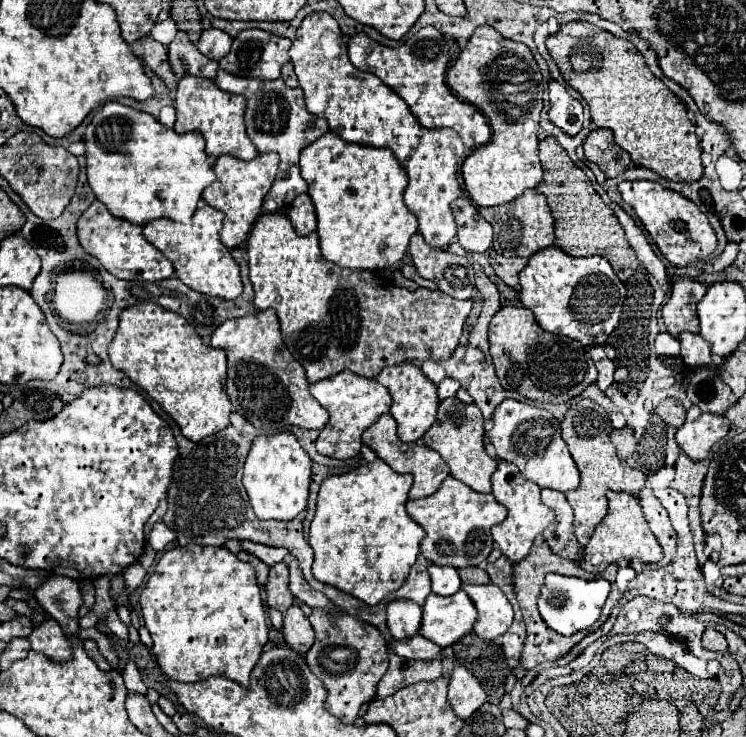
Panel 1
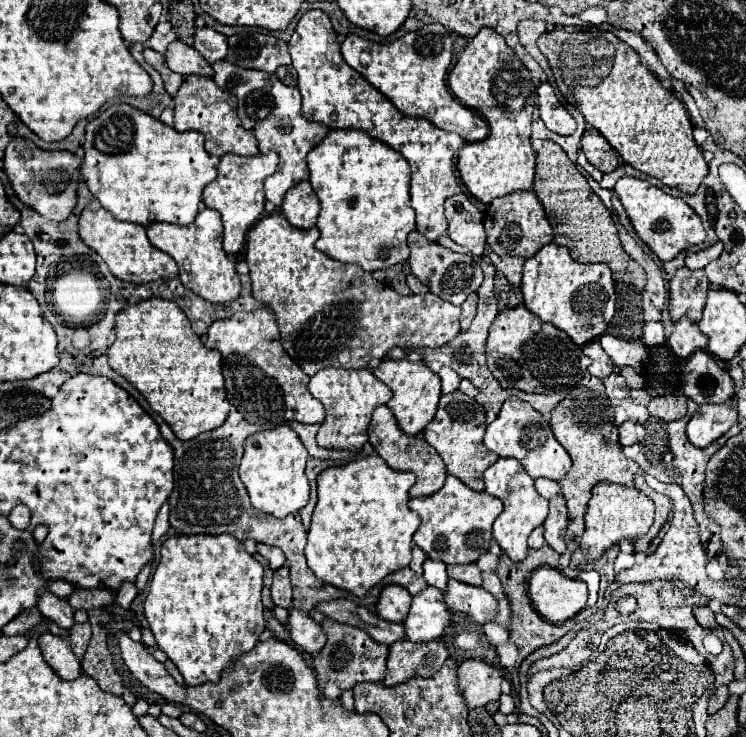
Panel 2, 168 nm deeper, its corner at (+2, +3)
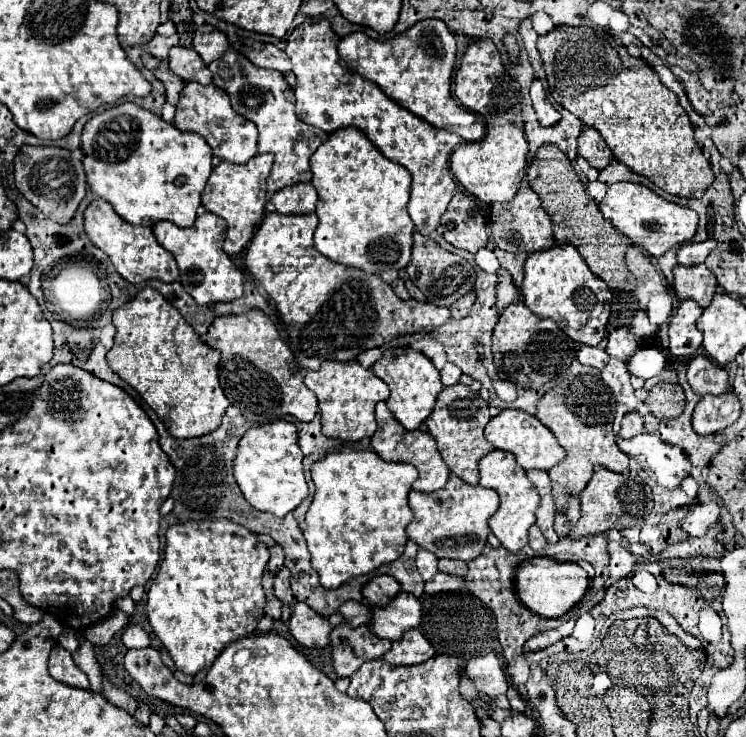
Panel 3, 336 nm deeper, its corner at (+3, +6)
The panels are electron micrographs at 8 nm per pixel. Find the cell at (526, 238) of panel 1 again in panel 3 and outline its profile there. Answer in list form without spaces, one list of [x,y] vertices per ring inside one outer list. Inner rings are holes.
[[[521,188],[511,202],[495,202],[491,204],[491,214],[489,214],[489,224],[487,224],[491,238],[495,240],[497,248],[507,250],[507,252],[539,252],[547,250],[555,244],[553,238],[553,224],[547,212],[541,208],[539,196],[531,188]]]

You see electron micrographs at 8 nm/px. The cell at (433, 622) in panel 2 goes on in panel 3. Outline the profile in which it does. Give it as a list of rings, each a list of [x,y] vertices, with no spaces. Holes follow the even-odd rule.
[[[399,592],[397,598],[385,606],[385,608],[375,608],[371,606],[375,614],[375,622],[369,622],[369,628],[379,636],[379,638],[389,638],[389,640],[401,640],[405,632],[419,628],[423,620],[423,602],[407,592]]]

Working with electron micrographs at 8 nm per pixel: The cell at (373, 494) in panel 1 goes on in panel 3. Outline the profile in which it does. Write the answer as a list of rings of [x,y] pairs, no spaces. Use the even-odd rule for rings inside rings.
[[[339,450],[329,452],[323,460],[311,466],[311,476],[315,482],[313,504],[305,516],[305,542],[311,554],[311,566],[319,572],[321,584],[325,588],[337,588],[351,580],[353,576],[365,576],[383,564],[397,560],[409,540],[405,528],[413,518],[407,494],[411,484],[417,480],[417,470],[411,464],[395,464],[381,460],[373,450]]]

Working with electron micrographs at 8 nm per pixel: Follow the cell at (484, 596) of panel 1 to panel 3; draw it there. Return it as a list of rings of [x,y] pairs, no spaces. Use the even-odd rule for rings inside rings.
[[[439,572],[431,582],[425,582],[425,592],[427,592],[427,594],[453,592],[453,590],[461,590],[463,586],[465,586],[465,580],[463,580],[463,578],[457,578],[457,576]]]

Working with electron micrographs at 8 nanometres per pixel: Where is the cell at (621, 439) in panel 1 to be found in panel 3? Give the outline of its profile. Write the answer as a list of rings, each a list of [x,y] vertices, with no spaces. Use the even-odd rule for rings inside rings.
[[[637,412],[627,414],[627,416],[623,418],[623,422],[621,422],[621,432],[619,432],[619,436],[623,436],[623,438],[633,438],[633,436],[637,436],[637,434],[641,434],[641,432],[643,432],[643,418],[641,418]]]

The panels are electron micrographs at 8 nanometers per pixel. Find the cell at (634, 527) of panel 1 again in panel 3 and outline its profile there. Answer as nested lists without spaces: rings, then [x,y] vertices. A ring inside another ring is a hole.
[[[595,466],[593,478],[589,486],[581,494],[581,520],[571,530],[571,540],[581,540],[585,536],[597,536],[611,528],[633,528],[639,520],[647,518],[653,510],[653,496],[651,488],[641,480],[631,478],[629,474],[615,474],[607,472],[607,468]]]

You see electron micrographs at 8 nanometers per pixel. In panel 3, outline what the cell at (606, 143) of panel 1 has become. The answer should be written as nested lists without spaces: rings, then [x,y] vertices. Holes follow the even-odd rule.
[[[585,128],[579,136],[579,154],[597,170],[603,170],[611,164],[613,154],[607,148],[605,140],[595,128]]]

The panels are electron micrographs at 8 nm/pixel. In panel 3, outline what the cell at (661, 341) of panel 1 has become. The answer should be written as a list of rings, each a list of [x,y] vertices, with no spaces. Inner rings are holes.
[[[639,310],[635,314],[635,318],[631,322],[631,332],[633,334],[637,334],[639,338],[651,338],[651,336],[657,334],[657,330],[659,330],[659,326],[657,324],[651,324],[649,318],[647,318],[647,314],[643,310]]]

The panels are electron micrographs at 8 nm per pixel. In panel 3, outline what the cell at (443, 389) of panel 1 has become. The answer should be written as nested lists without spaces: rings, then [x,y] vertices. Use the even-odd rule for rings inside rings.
[[[445,364],[443,370],[441,370],[441,380],[443,380],[443,386],[453,386],[459,382],[459,376],[461,376],[461,370],[455,366],[455,364]]]

